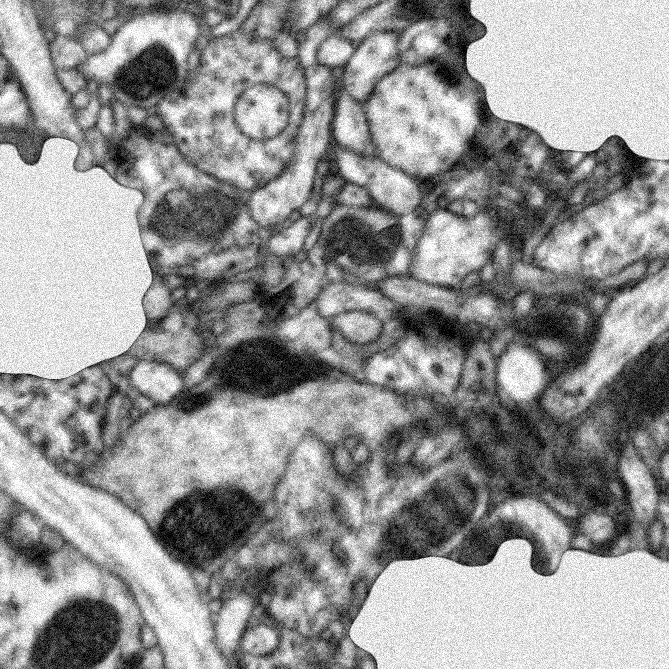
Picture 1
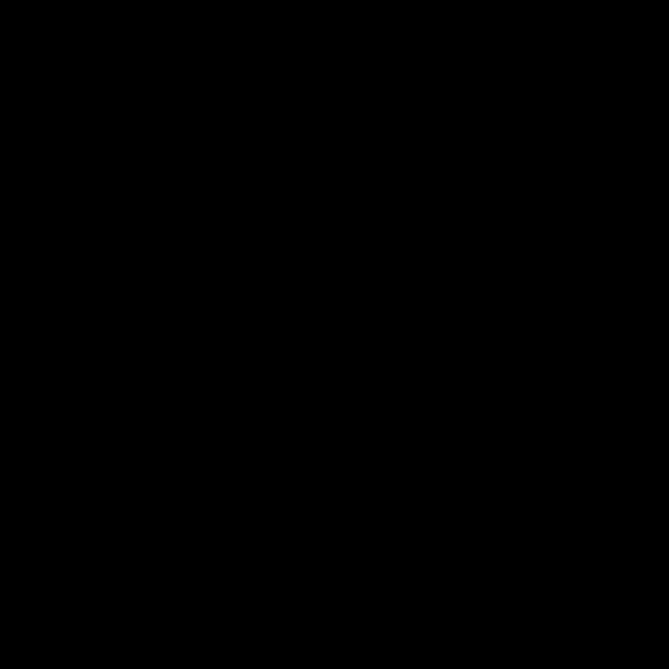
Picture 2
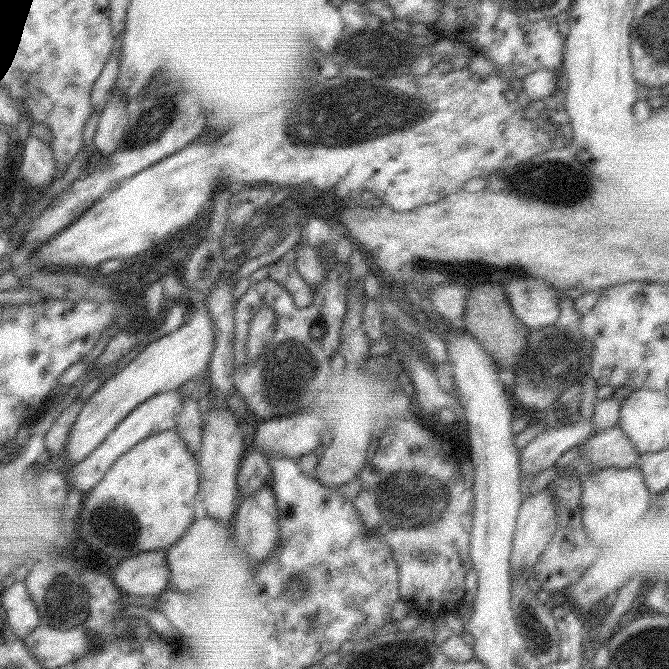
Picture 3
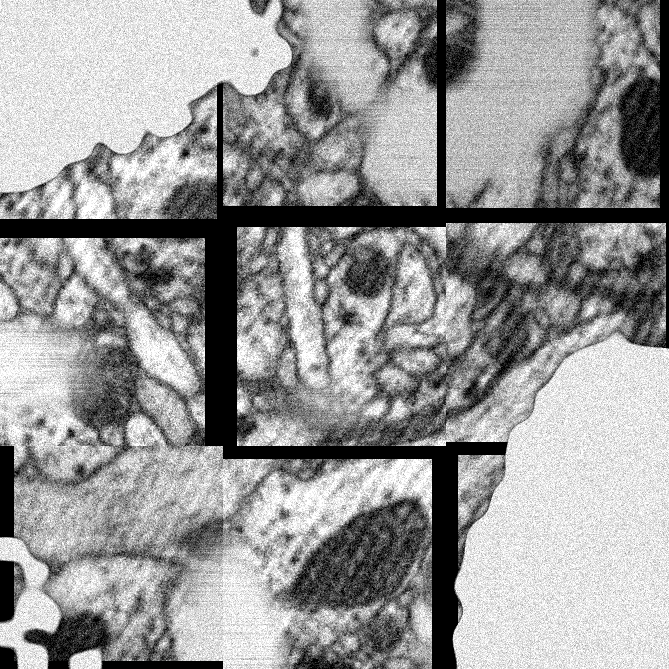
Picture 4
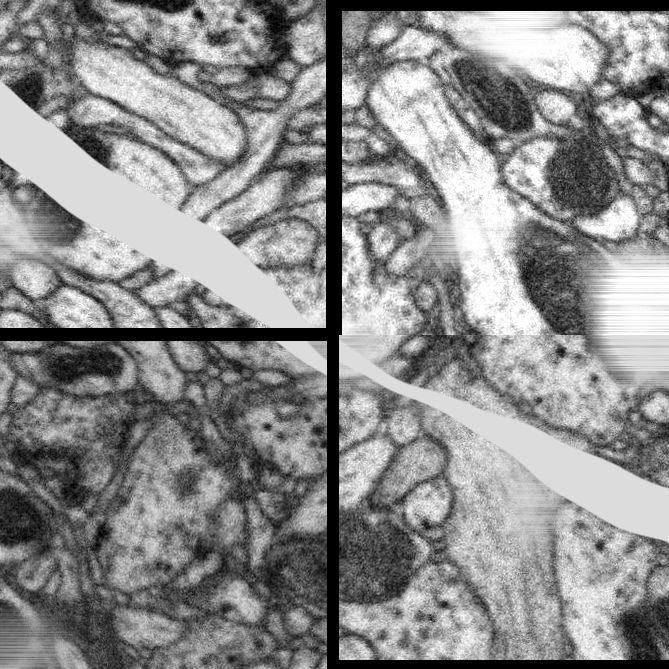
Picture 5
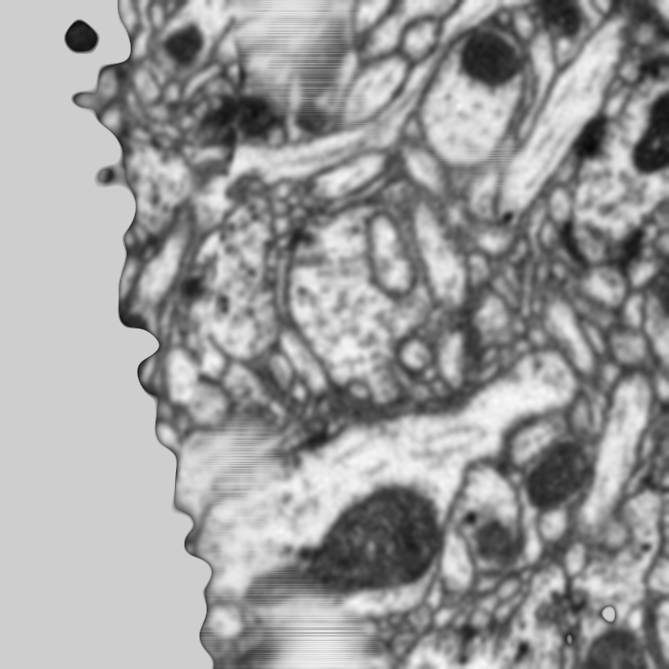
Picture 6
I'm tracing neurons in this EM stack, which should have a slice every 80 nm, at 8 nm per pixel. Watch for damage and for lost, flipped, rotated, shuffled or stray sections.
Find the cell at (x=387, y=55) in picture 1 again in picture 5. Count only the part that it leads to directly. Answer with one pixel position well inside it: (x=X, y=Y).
(x=69, y=309)

